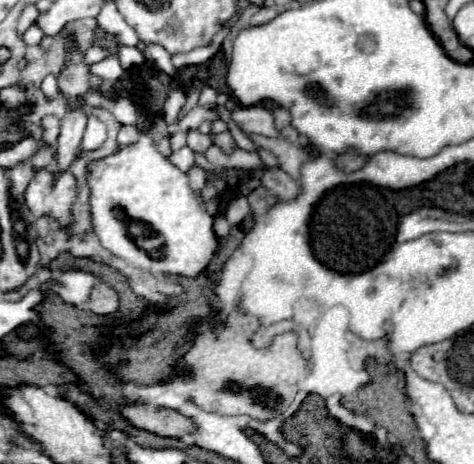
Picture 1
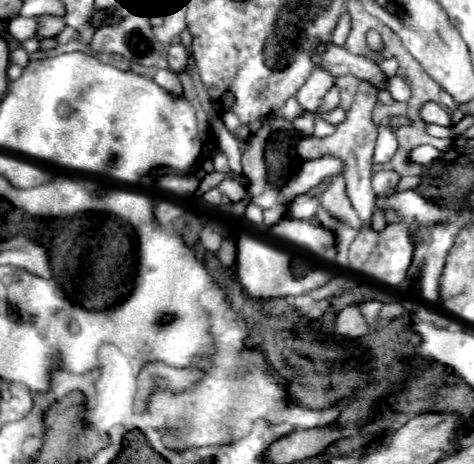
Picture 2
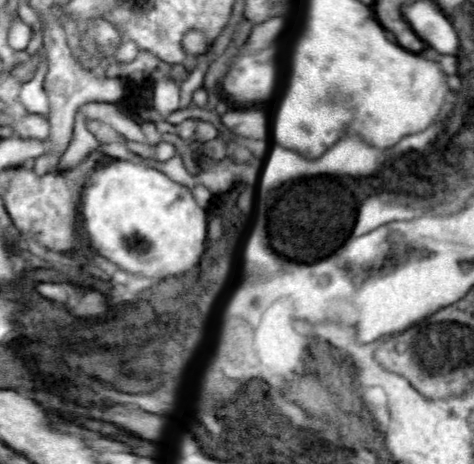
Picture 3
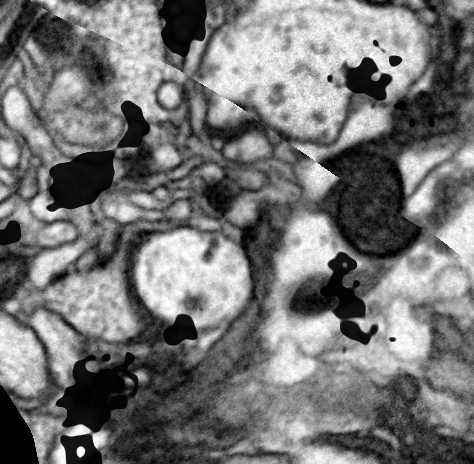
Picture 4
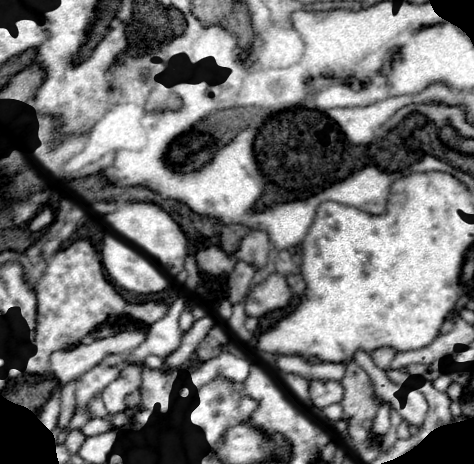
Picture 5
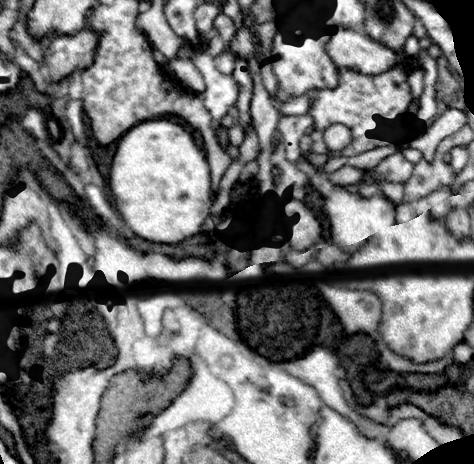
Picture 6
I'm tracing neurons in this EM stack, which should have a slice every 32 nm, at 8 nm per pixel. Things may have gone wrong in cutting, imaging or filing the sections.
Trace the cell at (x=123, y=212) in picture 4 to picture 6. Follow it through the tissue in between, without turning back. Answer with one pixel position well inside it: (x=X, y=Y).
(x=220, y=94)

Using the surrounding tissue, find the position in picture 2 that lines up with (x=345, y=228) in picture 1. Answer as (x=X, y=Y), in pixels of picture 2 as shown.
(x=101, y=264)

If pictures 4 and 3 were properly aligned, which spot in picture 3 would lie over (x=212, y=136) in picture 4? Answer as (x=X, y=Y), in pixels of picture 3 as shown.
(x=221, y=97)

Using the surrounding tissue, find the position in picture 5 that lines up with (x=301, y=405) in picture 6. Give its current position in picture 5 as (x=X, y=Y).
(x=364, y=88)

